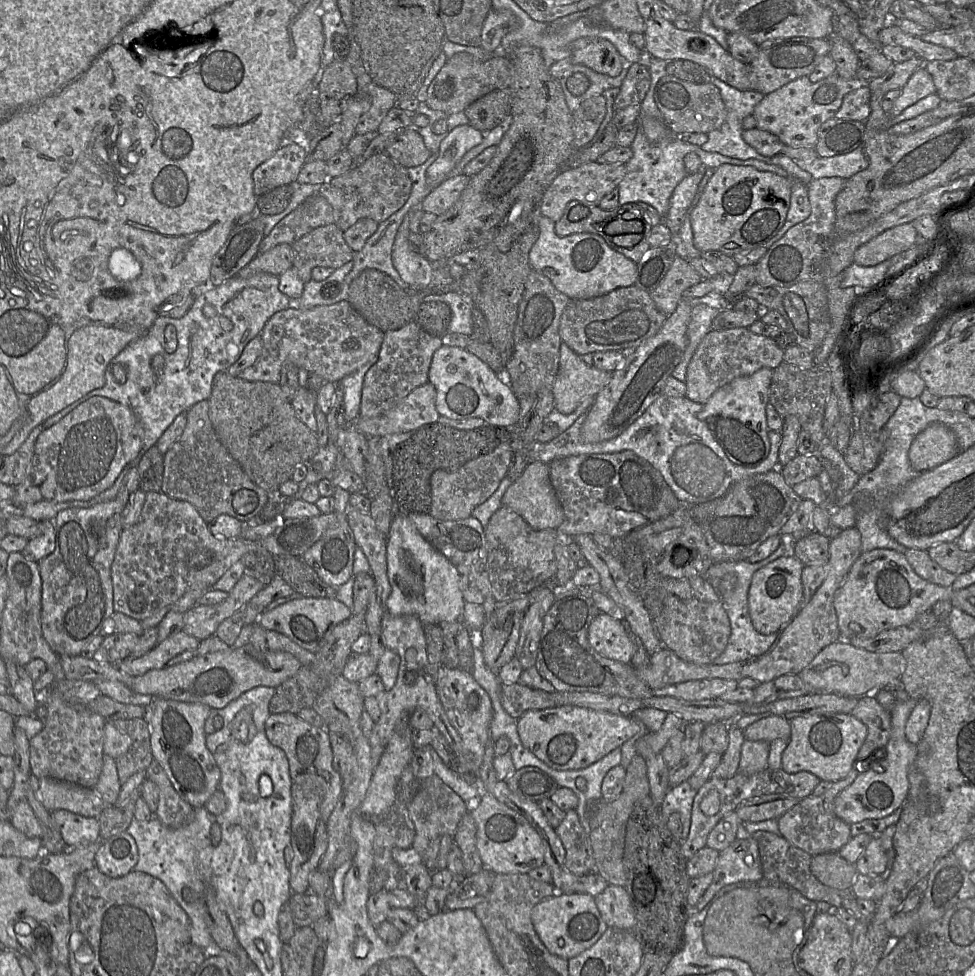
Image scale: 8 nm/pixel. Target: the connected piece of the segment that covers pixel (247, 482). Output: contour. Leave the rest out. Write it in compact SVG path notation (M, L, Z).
M208 400L197 402L187 411L184 431L163 460L161 491L170 498L192 504L206 523L227 514L244 524L252 524L268 501L269 493L250 479L218 439L209 417Z

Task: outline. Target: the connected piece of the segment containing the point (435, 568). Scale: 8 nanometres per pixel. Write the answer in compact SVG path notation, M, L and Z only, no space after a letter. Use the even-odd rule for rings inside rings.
M395 512L387 534L387 576L391 593L385 612L391 615L415 615L422 624L461 620L464 598L457 568L418 532L407 514Z

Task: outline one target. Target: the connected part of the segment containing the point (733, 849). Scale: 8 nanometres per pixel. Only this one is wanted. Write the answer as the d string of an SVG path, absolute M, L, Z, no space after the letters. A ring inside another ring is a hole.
M752 837L736 839L726 849L719 852L716 866L712 871L712 881L693 911L700 911L714 894L725 885L740 881L762 879L758 845Z

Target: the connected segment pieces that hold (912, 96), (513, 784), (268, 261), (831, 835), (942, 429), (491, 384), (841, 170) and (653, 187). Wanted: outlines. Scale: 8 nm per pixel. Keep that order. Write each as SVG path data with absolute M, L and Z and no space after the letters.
M923 65L913 73L901 89L900 96L895 100L888 114L891 117L898 116L905 108L934 93L936 88L932 76Z
M534 766L515 770L505 781L514 794L535 802L550 798L559 788L553 777Z
M283 243L265 253L258 253L235 277L247 278L258 272L266 272L279 276L291 268L292 265L292 245Z
M855 763L849 774L842 780L833 782L830 789L819 797L808 796L801 799L795 806L780 816L778 821L779 834L793 846L811 856L838 852L851 838L850 825L838 818L833 805L837 795L847 788L859 775Z
M934 422L912 442L909 461L914 470L924 472L952 459L959 452L953 432L945 424Z
M442 345L432 358L428 382L436 389L436 409L441 416L450 419L482 418L486 424L513 428L520 421L518 399L502 374L494 372L486 363L466 348Z
M858 147L848 153L833 157L817 156L813 160L796 159L794 161L802 170L809 172L814 179L824 177L848 179L865 170L869 165L863 147Z
M637 125L637 133L631 144L632 157L625 164L626 173L617 190L619 193L619 204L627 204L632 202L644 202L654 207L661 215L662 221L667 215L670 199L677 185L688 175L684 157L691 152L696 153L704 167L715 169L722 164L733 164L737 166L752 166L762 172L773 172L779 176L788 177L789 174L783 168L768 164L757 159L740 160L723 156L716 152L707 152L700 146L681 141L677 138L670 138L666 143L652 144L647 139L643 129Z

